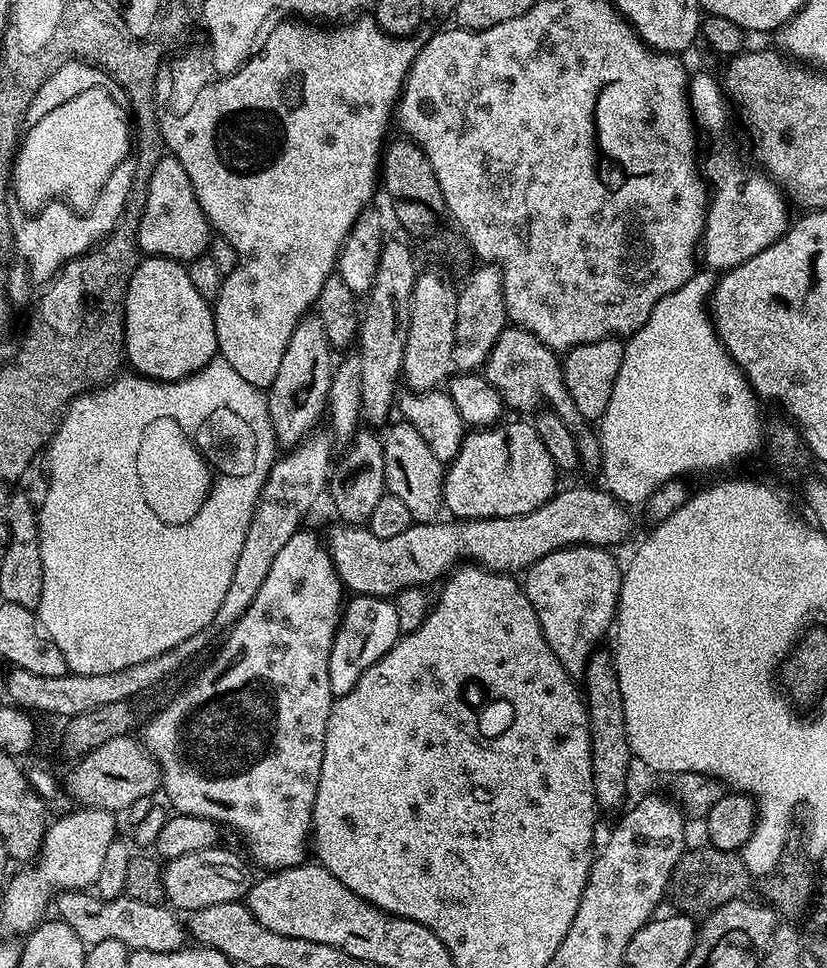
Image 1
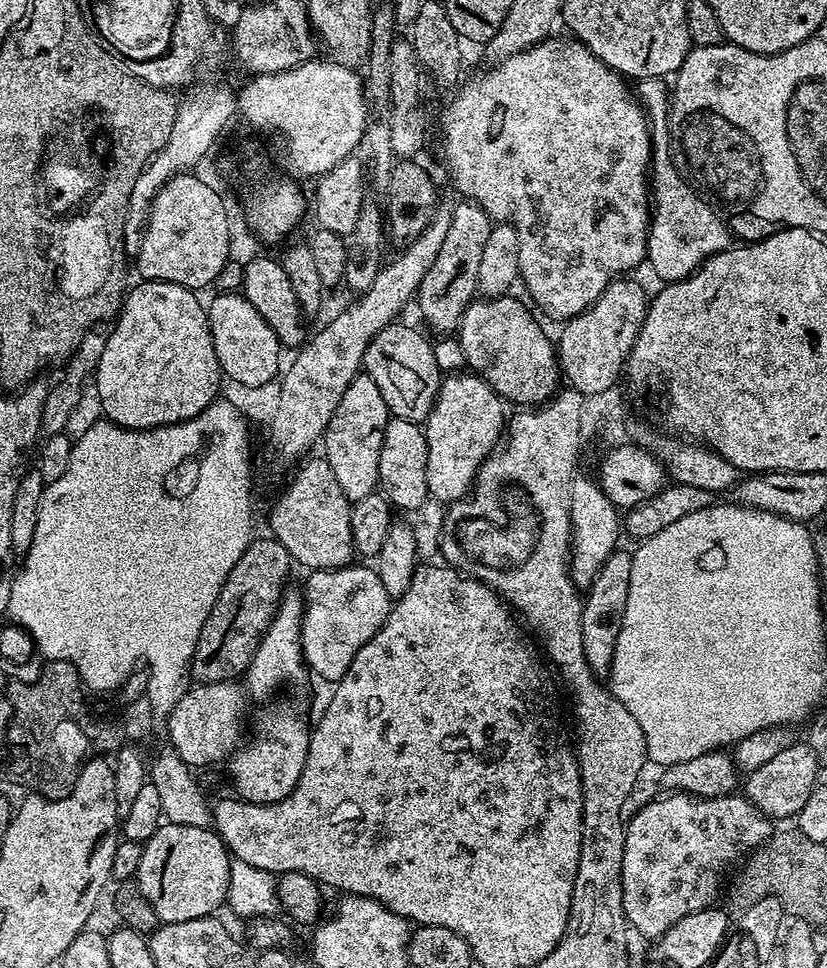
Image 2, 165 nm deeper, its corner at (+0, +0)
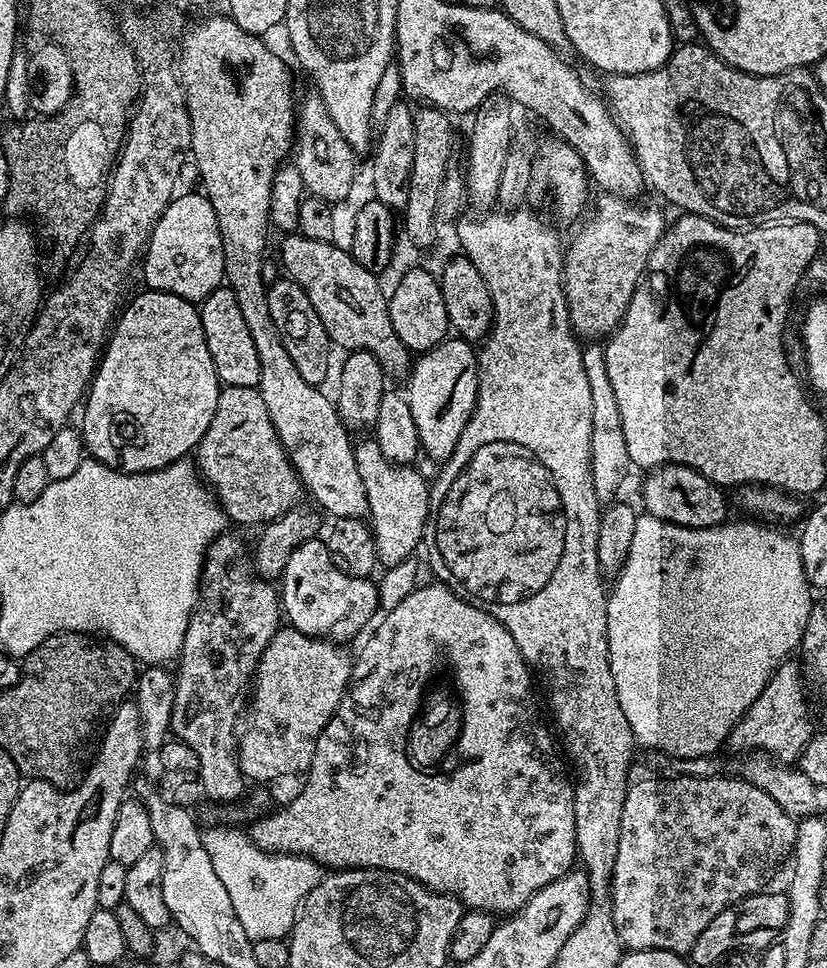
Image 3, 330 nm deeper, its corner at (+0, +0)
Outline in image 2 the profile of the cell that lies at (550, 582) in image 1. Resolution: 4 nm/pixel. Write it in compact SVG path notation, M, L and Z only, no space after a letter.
M577 474L570 486L570 522L572 523L572 555L570 567L572 570L572 581L577 588L587 589L590 581L596 577L602 562L606 560L611 552L617 551L616 544L622 537L622 516L606 498L606 494L600 489L599 479L592 480L584 474Z

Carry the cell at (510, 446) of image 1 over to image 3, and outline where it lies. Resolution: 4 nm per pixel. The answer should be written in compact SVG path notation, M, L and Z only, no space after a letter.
M461 338L443 340L428 352L419 353L420 360L411 365L406 377L406 395L410 402L410 414L414 414L414 426L418 426L418 438L423 455L432 460L443 462L450 458L454 446L458 446L458 438L476 408L476 395L478 394L478 356L473 345Z

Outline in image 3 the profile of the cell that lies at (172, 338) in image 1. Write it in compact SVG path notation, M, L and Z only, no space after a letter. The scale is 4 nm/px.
M144 290L141 296L134 297L127 304L128 301L123 305L122 311L119 313L110 335L107 337L92 378L92 383L87 389L86 399L82 404L82 412L84 408L82 435L84 437L84 447L91 459L102 462L111 468L117 468L120 472L149 472L150 470L165 468L167 464L172 464L175 460L183 460L195 449L210 426L210 418L214 418L214 410L218 406L218 394L222 385L218 374L214 370L214 362L210 358L210 350L206 346L206 334L202 330L200 309L193 301L183 300L169 292Z

